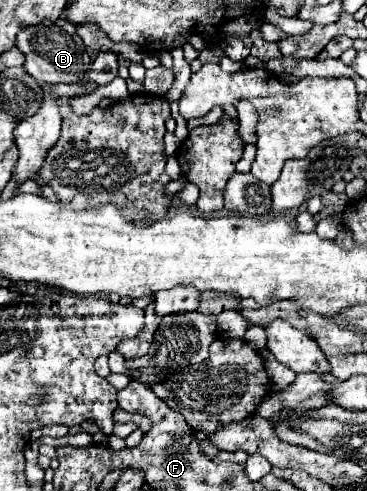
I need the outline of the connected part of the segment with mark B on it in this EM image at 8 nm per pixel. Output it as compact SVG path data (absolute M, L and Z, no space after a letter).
M58 18L54 22L44 20L42 24L20 28L20 32L16 36L16 46L24 54L22 66L38 82L76 84L76 82L84 82L84 76L90 70L90 56L84 48L84 42L78 36L76 26L64 18Z

